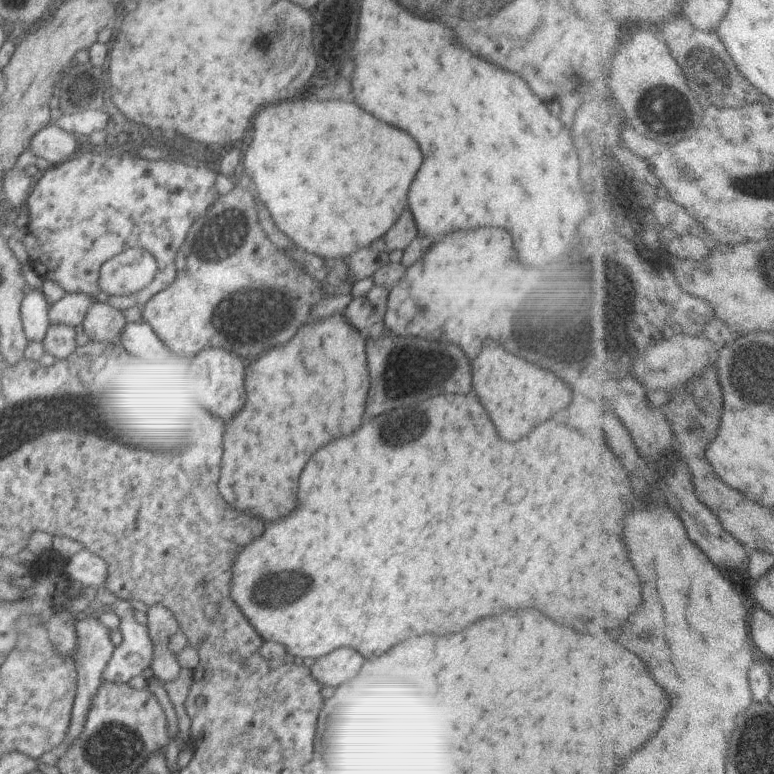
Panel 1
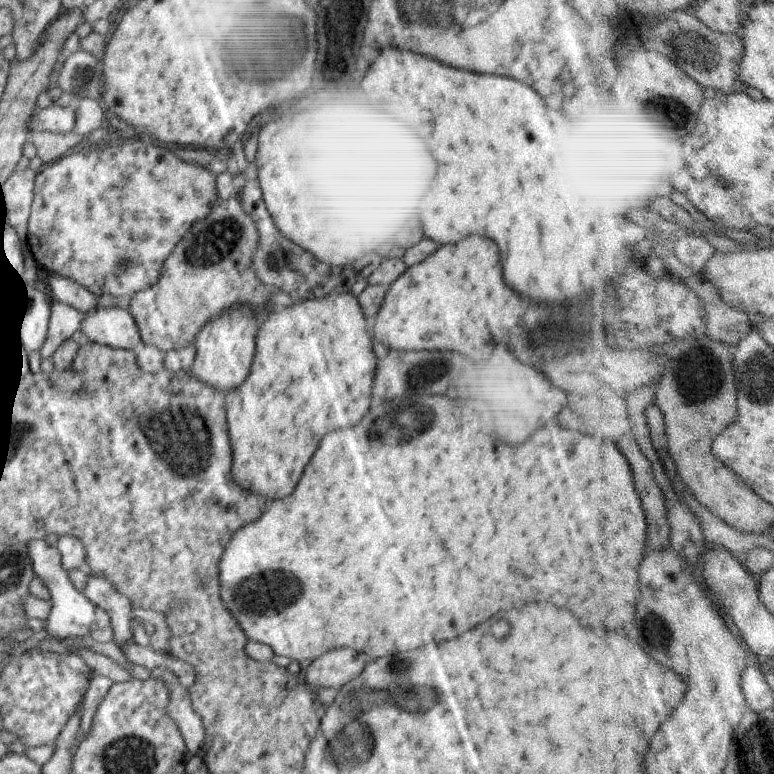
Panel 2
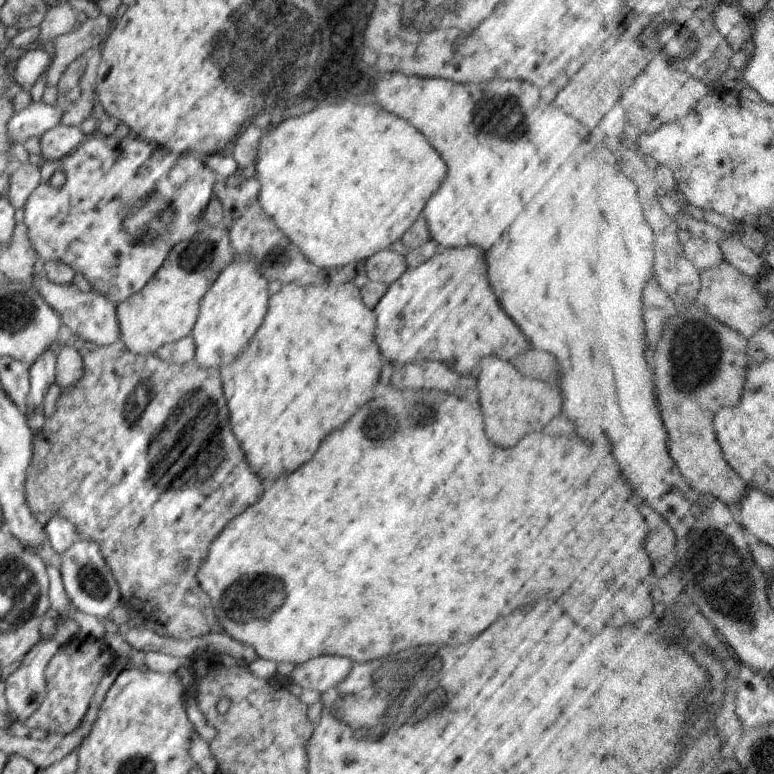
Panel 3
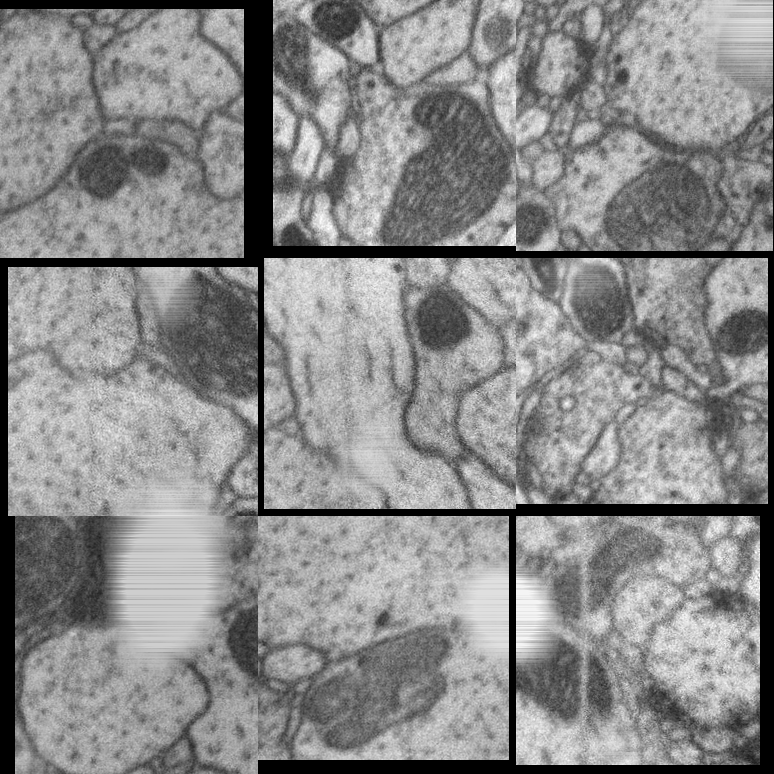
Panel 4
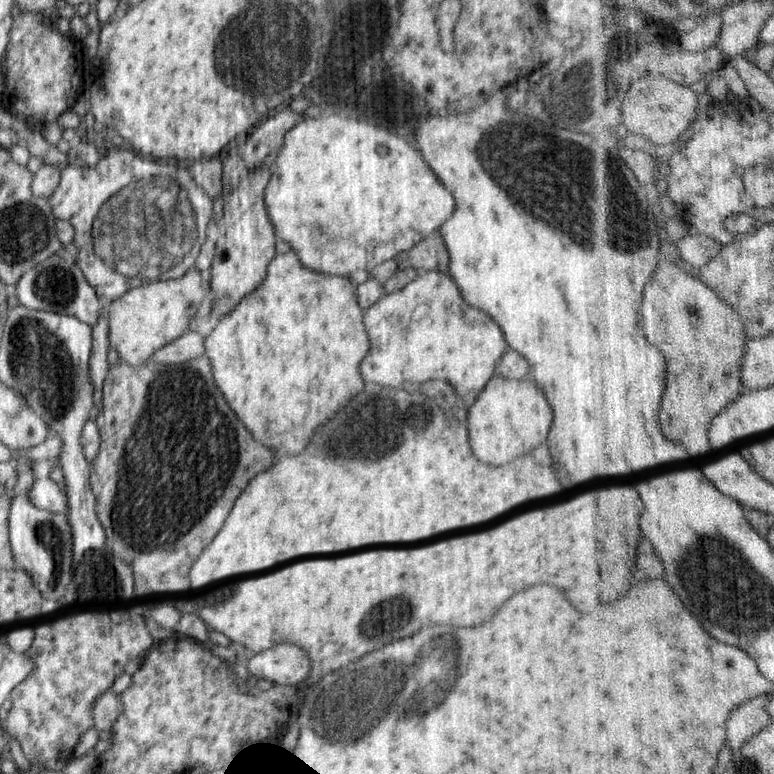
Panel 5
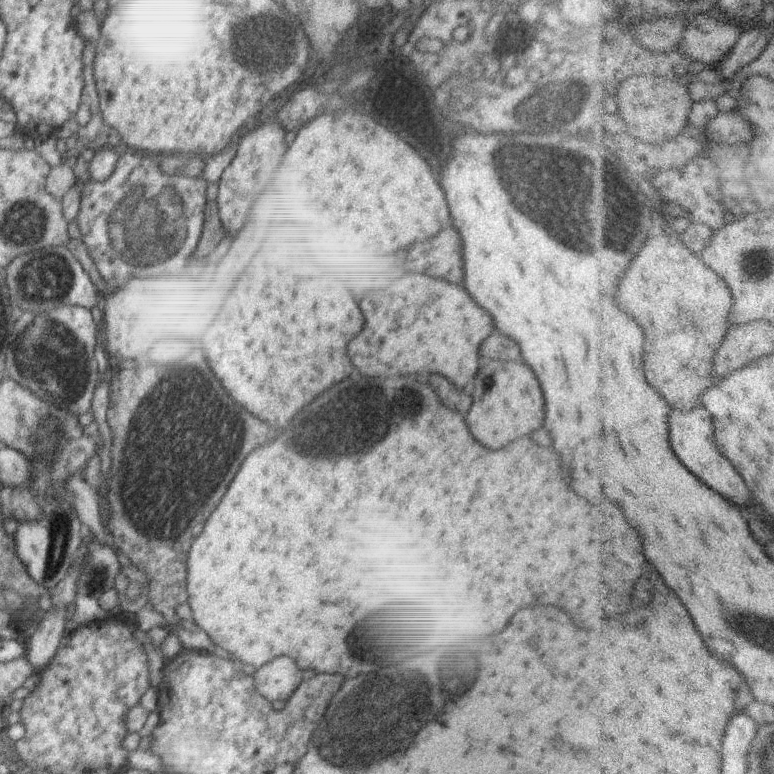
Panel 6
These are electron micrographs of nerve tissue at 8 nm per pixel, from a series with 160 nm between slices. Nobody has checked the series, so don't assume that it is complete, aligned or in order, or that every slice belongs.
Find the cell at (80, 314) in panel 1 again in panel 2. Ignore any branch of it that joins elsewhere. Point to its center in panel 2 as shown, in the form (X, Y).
(64, 321)

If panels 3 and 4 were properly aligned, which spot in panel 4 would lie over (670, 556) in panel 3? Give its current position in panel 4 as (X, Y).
(161, 306)

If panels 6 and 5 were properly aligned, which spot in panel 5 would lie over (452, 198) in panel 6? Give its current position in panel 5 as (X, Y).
(454, 206)

